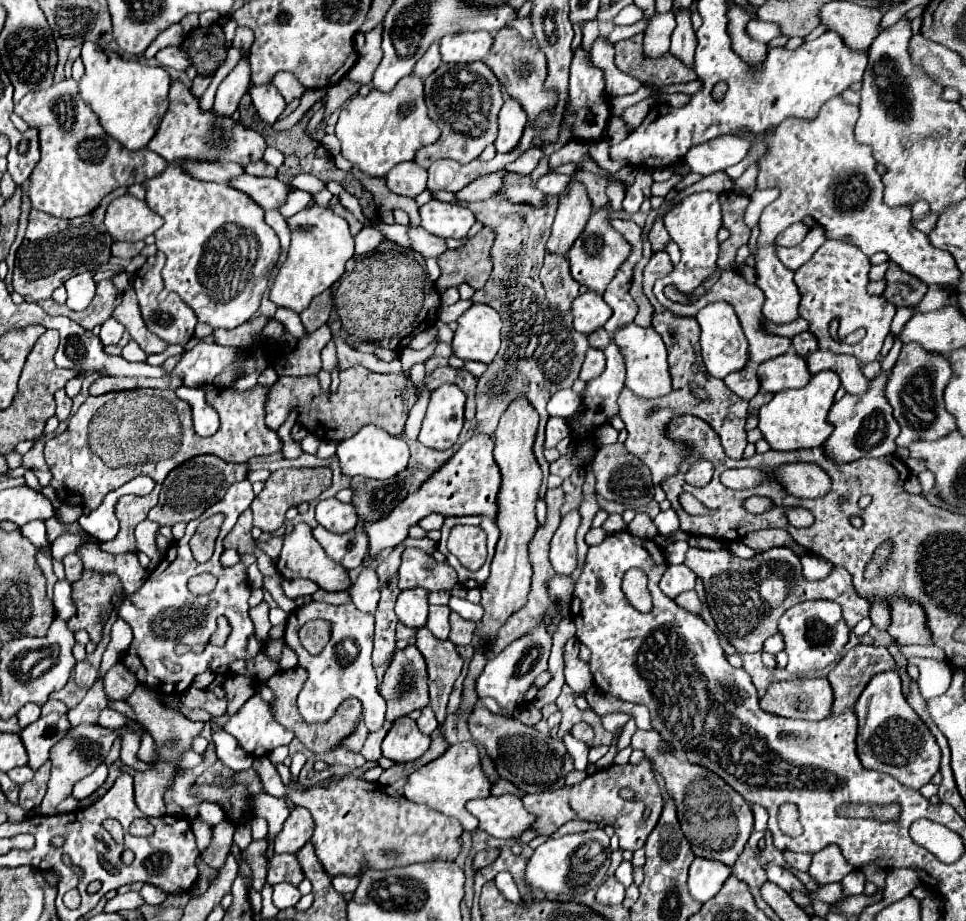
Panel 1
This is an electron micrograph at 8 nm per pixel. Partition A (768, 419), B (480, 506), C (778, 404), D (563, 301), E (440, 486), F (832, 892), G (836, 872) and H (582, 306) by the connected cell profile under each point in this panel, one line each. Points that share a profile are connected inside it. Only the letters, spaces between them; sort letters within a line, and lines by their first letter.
A C
B E
D
F
G
H

